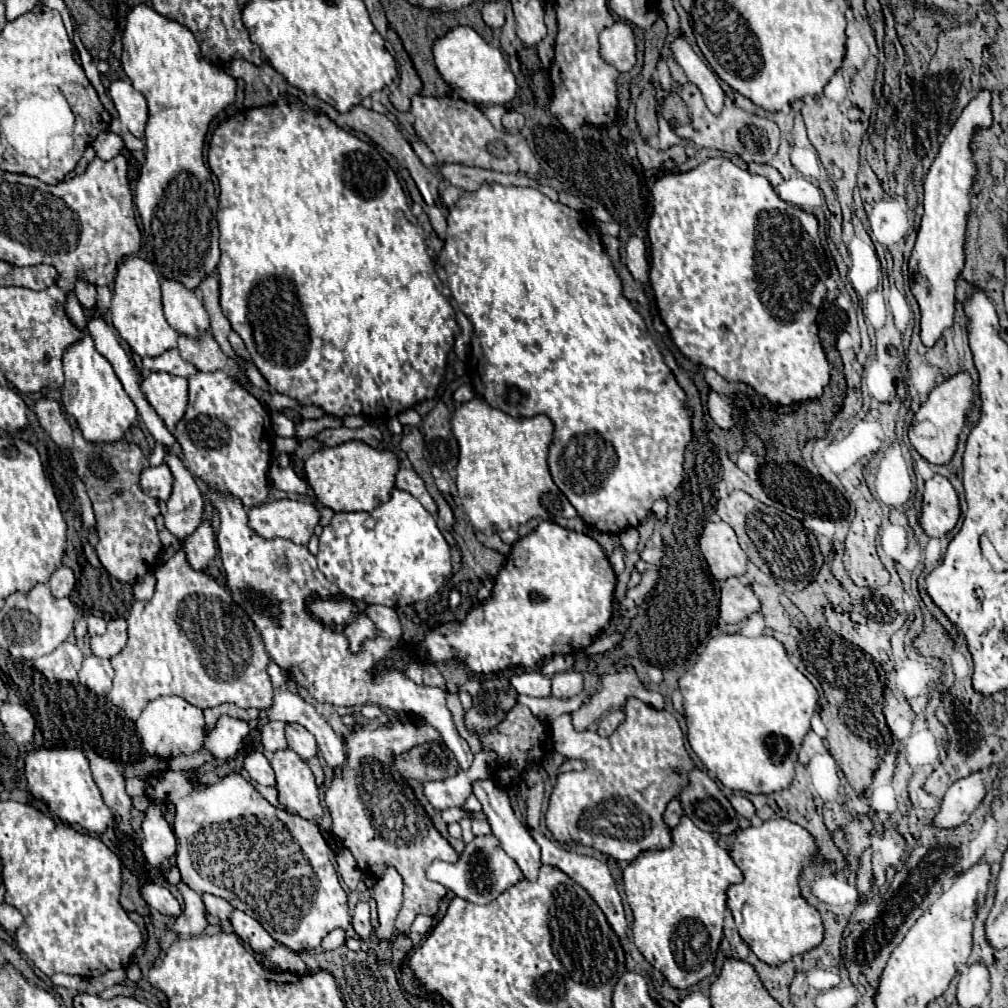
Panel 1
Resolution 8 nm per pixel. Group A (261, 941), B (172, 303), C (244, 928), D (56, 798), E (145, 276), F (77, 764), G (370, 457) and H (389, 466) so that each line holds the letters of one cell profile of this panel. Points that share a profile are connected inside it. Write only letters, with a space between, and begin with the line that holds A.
A C
B
D F
E
G H

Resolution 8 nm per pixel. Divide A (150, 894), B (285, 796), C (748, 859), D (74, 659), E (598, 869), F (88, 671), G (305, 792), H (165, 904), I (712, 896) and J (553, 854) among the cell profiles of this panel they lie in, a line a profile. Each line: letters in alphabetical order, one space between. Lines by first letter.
A H
B G
C
D
E J
F
I

